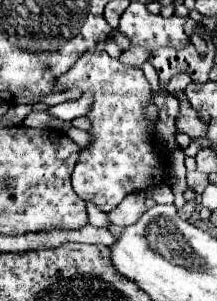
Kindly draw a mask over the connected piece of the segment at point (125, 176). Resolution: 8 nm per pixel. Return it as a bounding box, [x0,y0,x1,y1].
[55,52,167,212]

